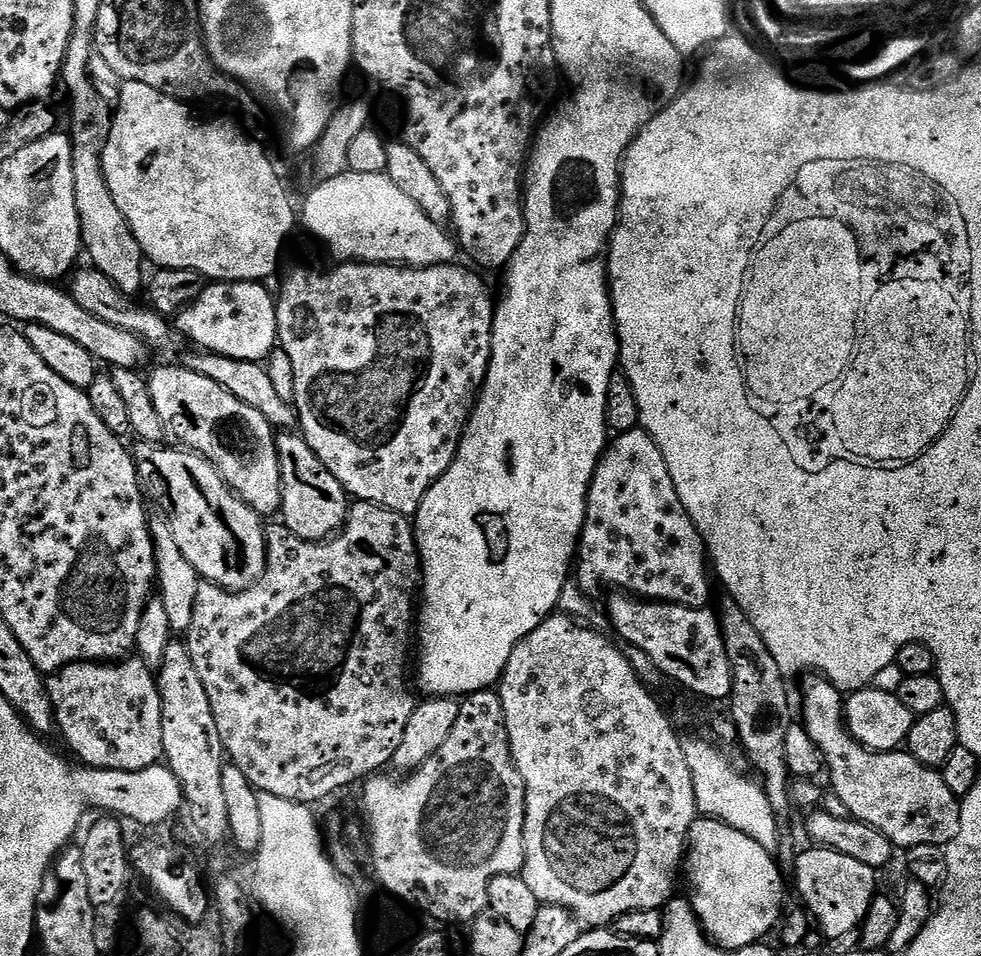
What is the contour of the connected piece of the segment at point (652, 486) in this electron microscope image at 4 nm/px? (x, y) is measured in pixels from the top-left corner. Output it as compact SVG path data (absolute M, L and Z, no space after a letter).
M641 427L619 433L604 449L604 455L600 458L600 464L596 467L596 473L588 491L588 509L584 519L584 529L580 535L578 559L574 564L574 579L587 594L595 594L594 592L600 592L603 588L612 588L608 590L627 592L633 596L647 598L661 604L681 604L687 608L702 608L709 603L708 576L710 580L710 561L706 555L704 539L698 534L692 519L680 507L678 490L674 490L674 478L670 478L670 466L666 466L666 458L662 458L662 450L658 450L652 435Z

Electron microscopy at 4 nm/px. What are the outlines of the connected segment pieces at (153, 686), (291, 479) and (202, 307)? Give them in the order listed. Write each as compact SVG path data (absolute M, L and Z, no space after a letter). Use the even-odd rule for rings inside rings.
M125 658L119 662L85 662L68 664L51 673L46 680L50 702L56 711L56 728L64 735L68 748L79 763L90 768L137 772L161 763L162 698L158 676L145 660Z
M292 430L277 435L276 449L280 454L284 482L284 498L280 503L284 527L303 540L324 542L337 535L348 519L350 507L350 497L342 482L338 482L338 478L334 478L334 474L322 466L318 454L310 450L303 435Z
M212 282L205 287L198 302L189 307L178 318L178 328L196 343L197 349L213 352L235 360L267 361L268 355L278 346L278 322L276 321L276 300L260 282Z

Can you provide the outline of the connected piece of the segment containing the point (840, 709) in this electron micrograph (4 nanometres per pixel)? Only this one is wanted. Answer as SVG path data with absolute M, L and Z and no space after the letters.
M812 678L808 684L808 693L804 696L804 729L814 738L822 750L826 765L826 776L832 779L832 788L840 799L840 804L851 819L861 820L877 828L897 849L907 850L914 846L938 844L947 846L960 833L961 801L946 786L943 775L935 768L927 768L913 758L907 750L894 752L871 752L863 748L849 731L845 715L845 693L823 678Z

